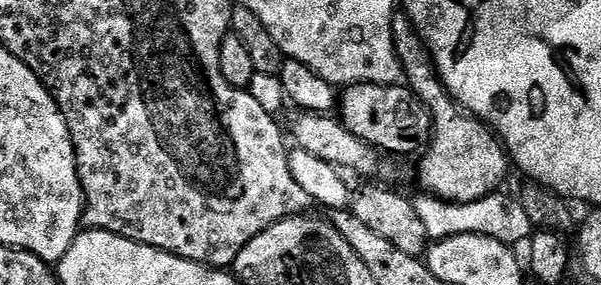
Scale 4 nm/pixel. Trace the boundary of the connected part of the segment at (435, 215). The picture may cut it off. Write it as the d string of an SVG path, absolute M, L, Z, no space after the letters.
M425 193L420 197L413 198L413 205L416 213L419 214L420 221L424 224L425 233L429 240L438 242L450 236L480 235L492 237L493 240L502 244L519 246L518 243L527 242L533 234L534 226L528 213L524 212L521 200L518 200L503 193L495 193L480 201L468 203L448 203L434 195Z

